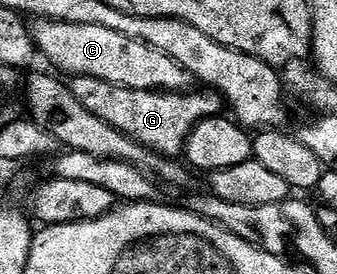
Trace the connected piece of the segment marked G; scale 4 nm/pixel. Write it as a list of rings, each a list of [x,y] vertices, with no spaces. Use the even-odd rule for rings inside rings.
[[[75,76],[69,81],[69,86],[72,94],[76,94],[76,102],[80,102],[84,110],[96,114],[96,118],[108,122],[108,126],[140,142],[140,146],[152,150],[157,156],[181,157],[194,127],[204,122],[204,118],[221,116],[224,112],[222,97],[213,90],[149,92],[116,86],[91,76]]]

